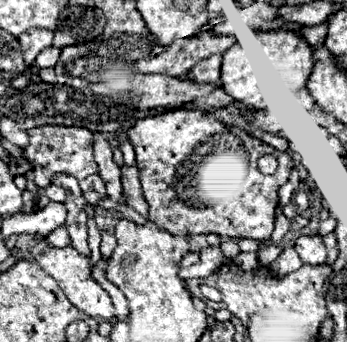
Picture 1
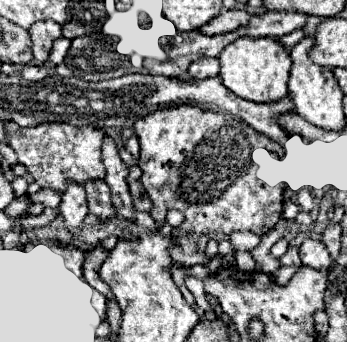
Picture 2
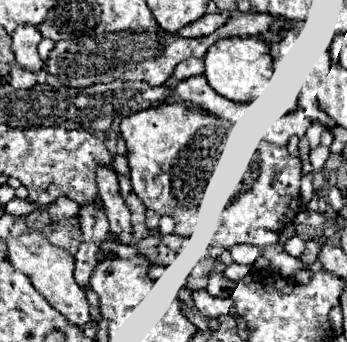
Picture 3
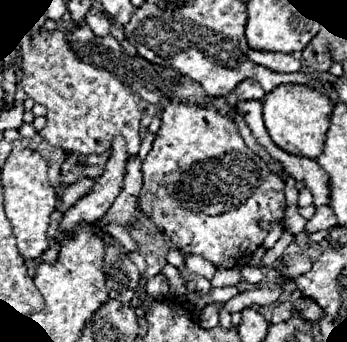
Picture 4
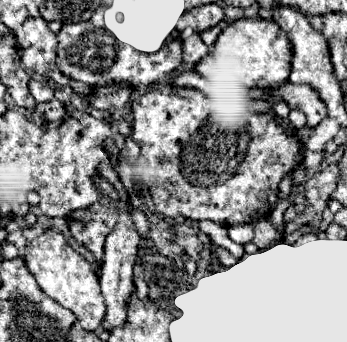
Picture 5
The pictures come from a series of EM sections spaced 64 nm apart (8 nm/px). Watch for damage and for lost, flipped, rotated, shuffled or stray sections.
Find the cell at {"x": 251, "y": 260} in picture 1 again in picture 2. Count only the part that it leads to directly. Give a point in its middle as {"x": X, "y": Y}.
{"x": 244, "y": 261}

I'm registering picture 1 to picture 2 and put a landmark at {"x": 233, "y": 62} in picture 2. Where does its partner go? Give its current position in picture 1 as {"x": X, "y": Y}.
{"x": 236, "y": 62}

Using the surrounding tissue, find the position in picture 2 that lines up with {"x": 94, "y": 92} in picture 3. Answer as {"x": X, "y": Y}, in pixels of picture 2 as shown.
{"x": 107, "y": 88}

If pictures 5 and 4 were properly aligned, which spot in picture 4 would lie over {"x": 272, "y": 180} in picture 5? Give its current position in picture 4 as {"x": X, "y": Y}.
{"x": 255, "y": 237}

